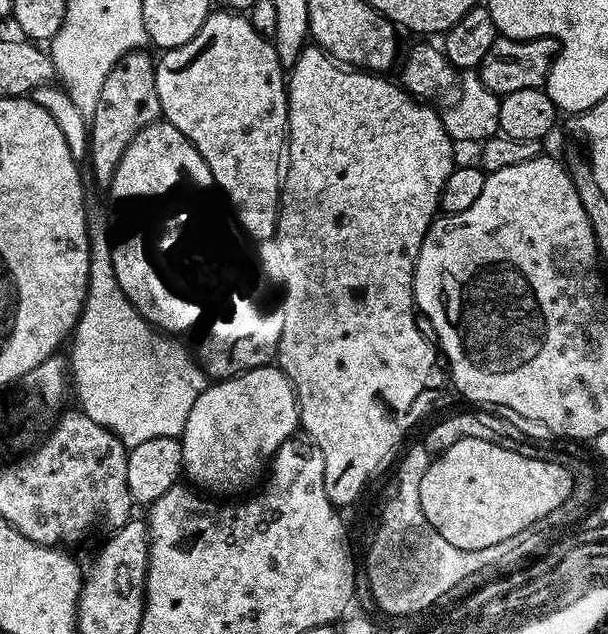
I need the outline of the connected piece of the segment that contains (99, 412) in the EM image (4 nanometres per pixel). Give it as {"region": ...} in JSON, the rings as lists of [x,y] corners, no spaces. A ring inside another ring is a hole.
{"region":[[[94,201],[87,204],[87,236],[89,237],[89,249],[91,256],[89,257],[89,281],[87,282],[87,296],[83,302],[83,308],[79,314],[79,320],[75,322],[75,330],[69,339],[69,348],[71,347],[71,355],[69,354],[69,375],[73,380],[73,391],[75,387],[75,395],[79,398],[77,403],[78,410],[84,411],[93,421],[97,421],[97,425],[105,425],[105,429],[109,429],[113,434],[122,441],[124,447],[130,449],[141,445],[141,441],[153,441],[153,437],[173,437],[179,439],[182,431],[185,429],[185,423],[188,420],[189,411],[197,397],[201,396],[203,390],[209,386],[209,376],[202,366],[182,347],[179,343],[174,343],[174,338],[168,337],[164,332],[154,328],[146,319],[143,319],[139,311],[135,310],[135,306],[125,297],[125,293],[121,289],[121,285],[117,281],[117,273],[113,269],[113,223],[107,220],[107,215],[103,212],[103,207]]]}

